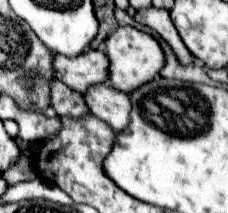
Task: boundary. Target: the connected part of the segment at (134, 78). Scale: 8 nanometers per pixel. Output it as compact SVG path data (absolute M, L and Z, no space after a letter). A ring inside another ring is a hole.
M118 26L106 40L104 40L104 52L110 60L108 66L108 80L112 88L130 94L132 88L138 88L146 84L146 80L152 80L160 68L164 66L164 54L156 38L150 34L144 34L132 26Z

